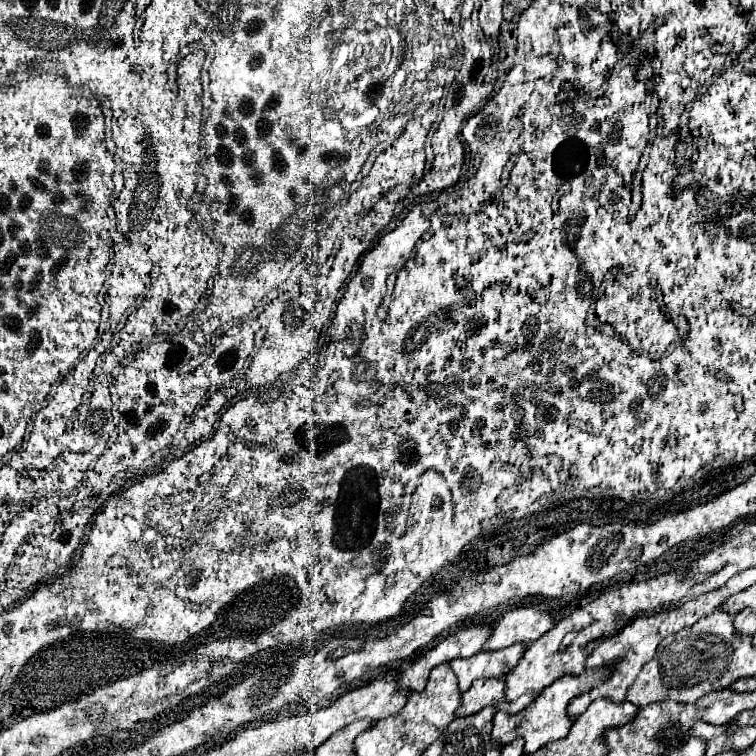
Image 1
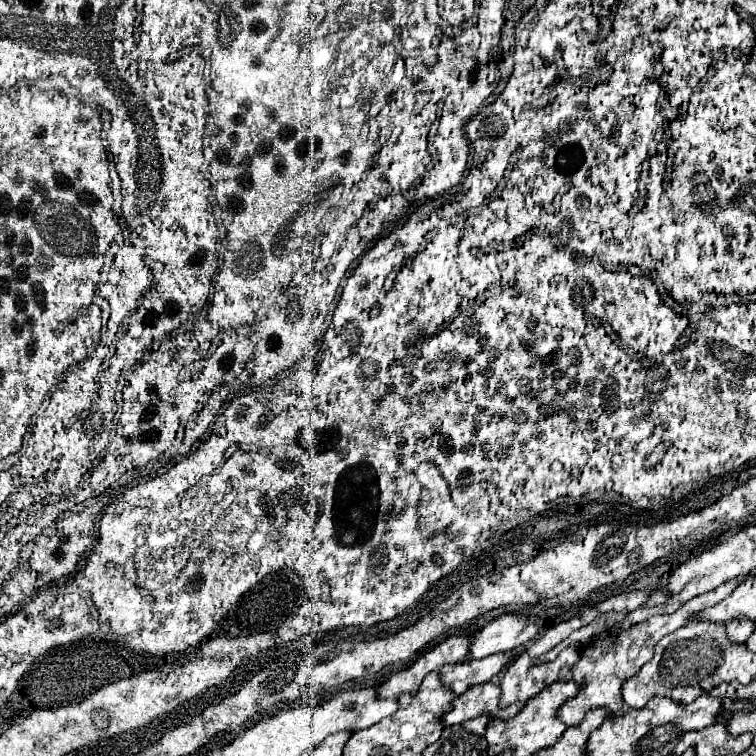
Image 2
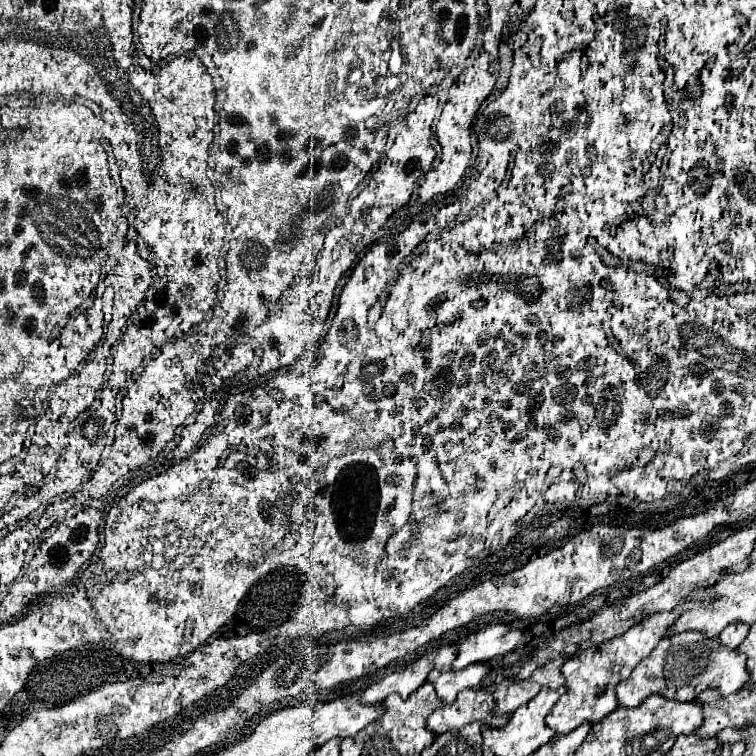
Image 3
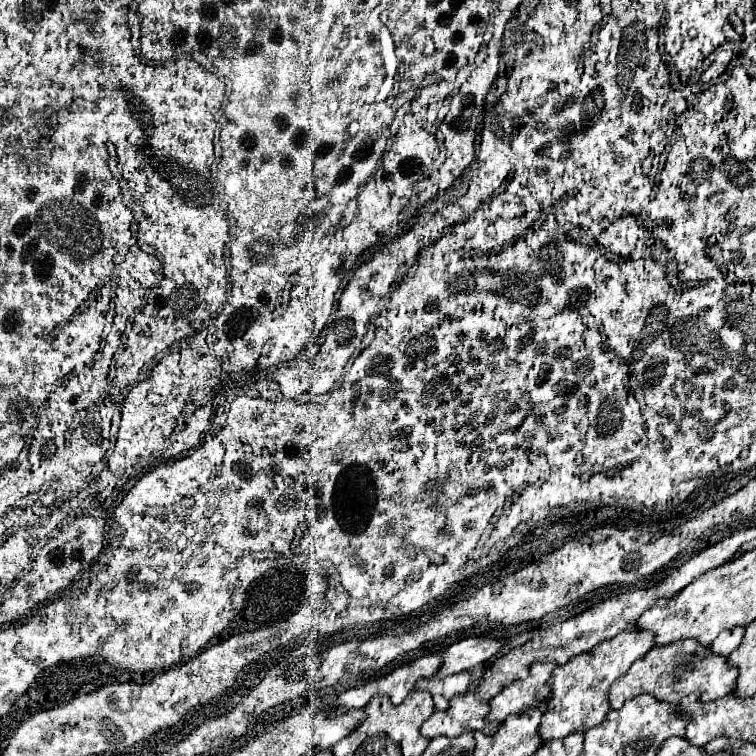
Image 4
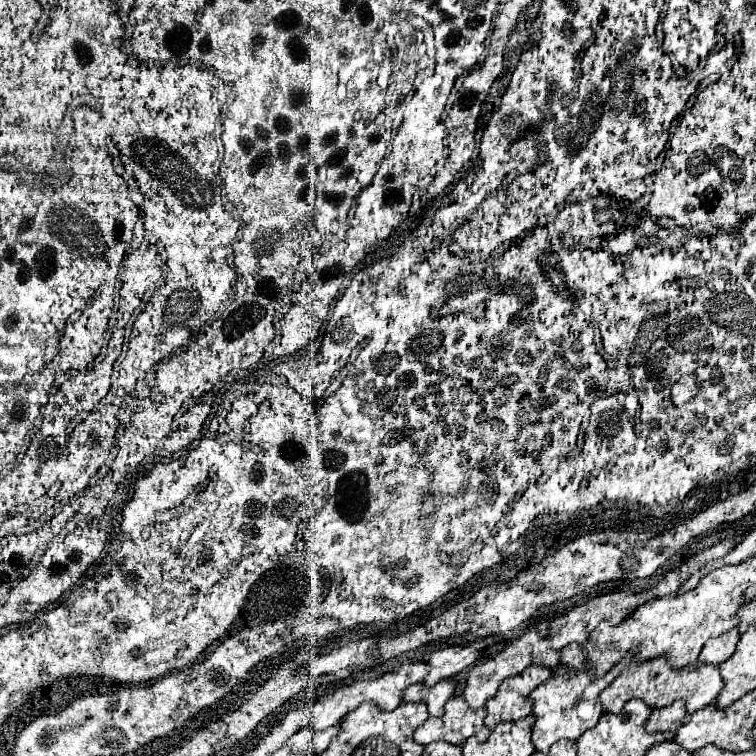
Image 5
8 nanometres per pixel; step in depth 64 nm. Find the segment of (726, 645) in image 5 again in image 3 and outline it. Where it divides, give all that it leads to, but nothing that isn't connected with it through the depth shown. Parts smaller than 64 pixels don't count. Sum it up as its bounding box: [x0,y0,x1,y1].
[718,624,748,650]

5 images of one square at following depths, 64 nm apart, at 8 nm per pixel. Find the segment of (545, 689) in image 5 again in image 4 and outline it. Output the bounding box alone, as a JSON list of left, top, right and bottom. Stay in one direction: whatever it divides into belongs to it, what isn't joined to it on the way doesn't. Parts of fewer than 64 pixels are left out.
[538,632,652,744]

